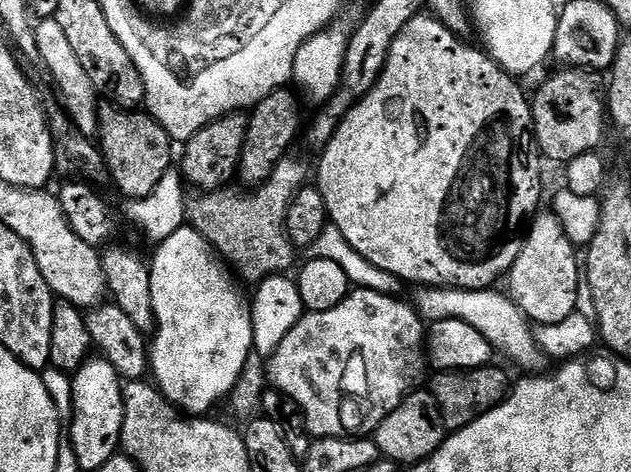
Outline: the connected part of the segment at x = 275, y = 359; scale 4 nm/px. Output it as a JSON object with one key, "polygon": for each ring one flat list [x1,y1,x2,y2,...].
{"polygon":[[363,289,353,290,338,305,329,311,310,311,301,316,297,324,286,333,282,343,278,345,276,352,267,360,266,370,271,386,284,396,285,400,297,403,305,407,304,423,308,426,309,436,318,439,358,439,371,436,378,429,378,425,403,401,404,396,412,394,414,388,424,379,424,370,428,371,430,364,426,354,426,323,416,314,415,306,406,304,400,297,383,295,377,291,366,291]]}

